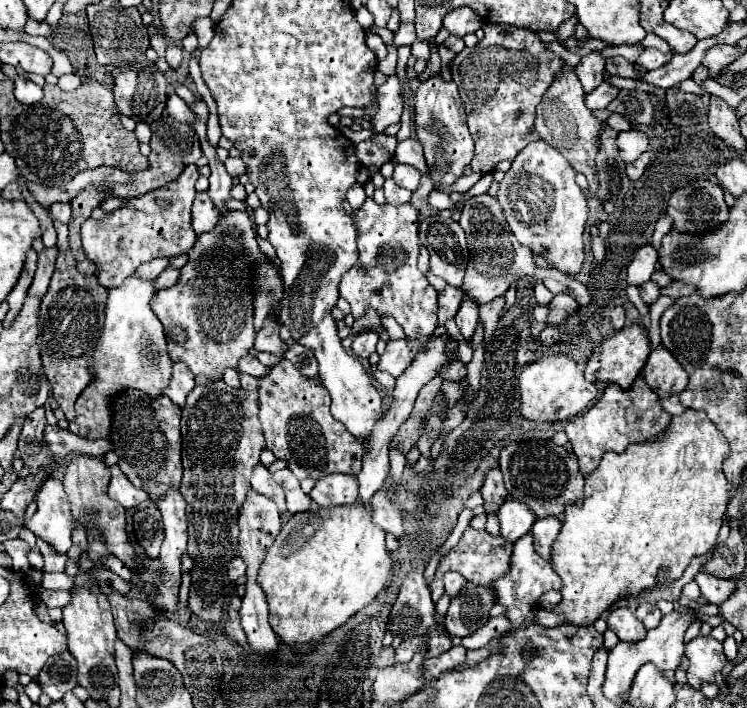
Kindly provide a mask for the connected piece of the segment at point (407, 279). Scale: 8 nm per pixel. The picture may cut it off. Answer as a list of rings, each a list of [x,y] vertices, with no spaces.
[[[367,198],[361,208],[353,212],[353,222],[357,226],[357,244],[359,244],[359,260],[345,272],[341,278],[339,294],[351,304],[351,314],[355,318],[363,316],[365,308],[371,306],[379,314],[391,314],[405,330],[407,340],[425,340],[437,328],[437,290],[429,284],[429,280],[419,272],[417,258],[419,258],[419,236],[417,236],[417,222],[419,210],[413,204],[379,206],[373,198]]]

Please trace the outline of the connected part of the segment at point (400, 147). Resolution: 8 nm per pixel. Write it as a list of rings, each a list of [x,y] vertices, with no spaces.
[[[417,138],[401,140],[401,142],[397,144],[395,160],[401,162],[401,164],[411,164],[411,166],[415,166],[419,172],[427,172],[427,164],[425,164],[425,158],[423,158],[421,142],[417,142]]]

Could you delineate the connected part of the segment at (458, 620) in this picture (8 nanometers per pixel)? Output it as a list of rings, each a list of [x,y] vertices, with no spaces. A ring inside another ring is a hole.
[[[467,582],[457,598],[451,600],[451,606],[445,616],[445,630],[449,636],[469,636],[489,620],[489,610],[495,604],[493,590],[489,586],[475,586]]]

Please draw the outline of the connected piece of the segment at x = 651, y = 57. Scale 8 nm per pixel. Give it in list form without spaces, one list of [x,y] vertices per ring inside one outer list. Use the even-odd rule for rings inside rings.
[[[643,48],[643,52],[635,60],[635,64],[645,66],[647,70],[657,70],[657,68],[661,68],[665,64],[665,54],[659,52],[657,48]]]

